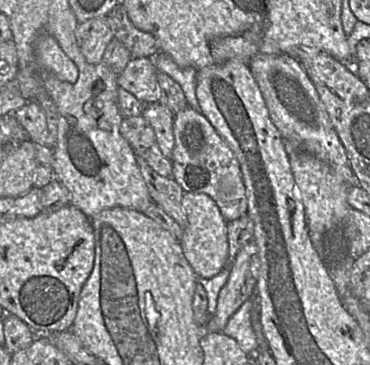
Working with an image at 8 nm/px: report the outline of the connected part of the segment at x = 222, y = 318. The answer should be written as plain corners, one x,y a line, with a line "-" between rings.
250,241
243,246
230,264
230,275
227,283
218,295
218,304
215,314
209,319
209,332
222,332
230,317
241,307
241,305
254,297
258,280
260,260
256,243

